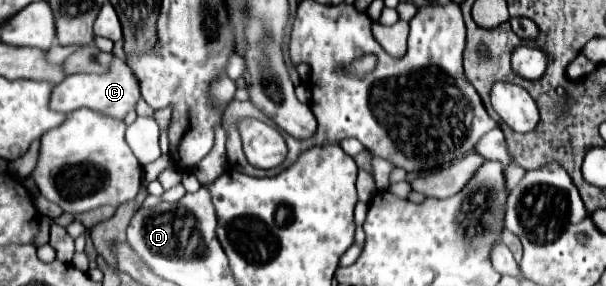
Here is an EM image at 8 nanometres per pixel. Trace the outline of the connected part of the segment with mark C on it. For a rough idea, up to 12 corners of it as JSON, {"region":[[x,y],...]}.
{"region":[[113,56],[103,74],[71,74],[51,108],[99,110],[123,120],[141,96],[135,74]]}

